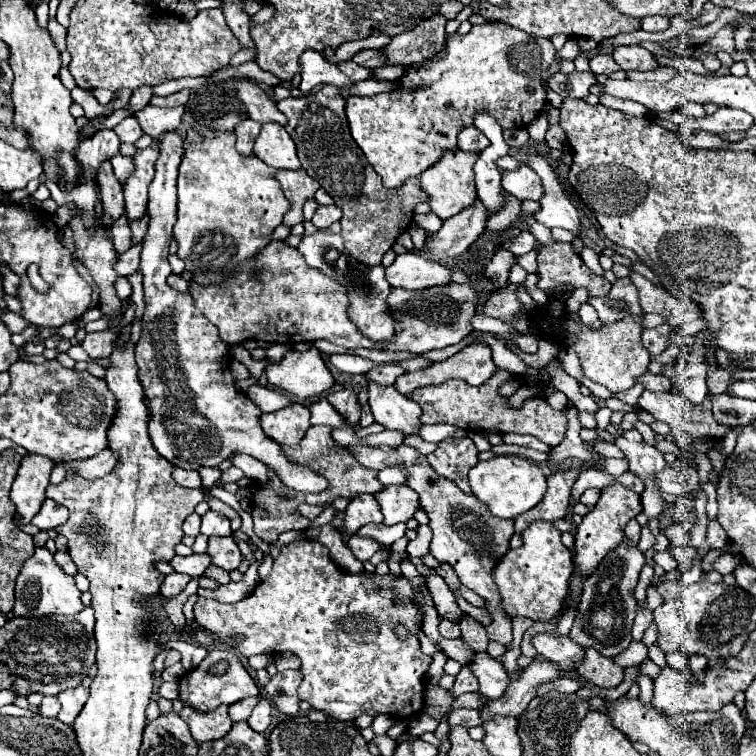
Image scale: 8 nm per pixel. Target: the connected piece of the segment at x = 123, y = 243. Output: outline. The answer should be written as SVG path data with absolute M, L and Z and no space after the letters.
M122 215L120 219L116 219L116 221L112 223L110 235L112 235L112 241L114 241L116 253L124 253L126 249L132 247L132 233L130 233L128 217L126 217L126 215Z

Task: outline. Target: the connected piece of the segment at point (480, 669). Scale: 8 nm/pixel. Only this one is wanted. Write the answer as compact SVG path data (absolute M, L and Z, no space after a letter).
M474 653L470 669L478 677L480 693L484 697L488 697L492 701L504 697L504 693L510 685L510 677L498 659L490 657L488 653Z

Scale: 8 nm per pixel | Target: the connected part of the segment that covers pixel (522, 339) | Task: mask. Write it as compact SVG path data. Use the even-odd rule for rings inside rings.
M518 335L516 345L524 353L536 353L536 349L538 349L538 337L534 337L534 335Z

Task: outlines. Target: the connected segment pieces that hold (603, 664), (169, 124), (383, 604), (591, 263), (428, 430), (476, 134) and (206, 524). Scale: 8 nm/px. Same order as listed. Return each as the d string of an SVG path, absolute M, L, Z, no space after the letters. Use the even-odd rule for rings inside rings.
M586 649L586 657L582 665L576 669L584 679L592 681L598 687L616 687L624 681L624 669L614 663L614 659L608 659L600 655L596 649Z
M146 105L146 109L140 109L136 113L136 119L146 135L150 135L152 139L160 139L162 133L170 133L178 129L182 115L184 115L184 107Z
M298 539L280 549L270 577L260 583L248 597L238 603L220 603L216 599L198 597L194 603L194 617L198 625L216 633L222 641L228 641L232 633L242 633L244 643L236 649L244 655L256 653L284 653L290 651L302 661L304 681L298 687L302 701L308 701L314 709L338 721L354 721L362 713L380 715L388 713L400 719L416 715L424 705L424 689L420 689L420 641L422 611L414 601L412 581L404 575L378 575L356 573L350 575L330 559L326 545L312 539ZM394 625L406 625L410 629L408 639L398 639L392 633Z
M584 247L582 253L580 253L580 257L582 257L582 261L584 261L596 275L602 277L602 275L606 273L606 271L600 267L600 263L598 263L598 253L594 253L590 247Z
M422 425L418 433L424 441L432 441L432 443L438 443L446 437L466 437L468 435L468 431L454 427L454 425Z
M466 127L458 135L458 147L462 151L478 153L478 151L482 151L488 145L490 145L490 141L486 141L486 135L482 131L478 131L476 127Z
M208 511L206 515L202 515L202 525L200 525L200 533L204 535L232 535L230 529L230 519L218 511Z

